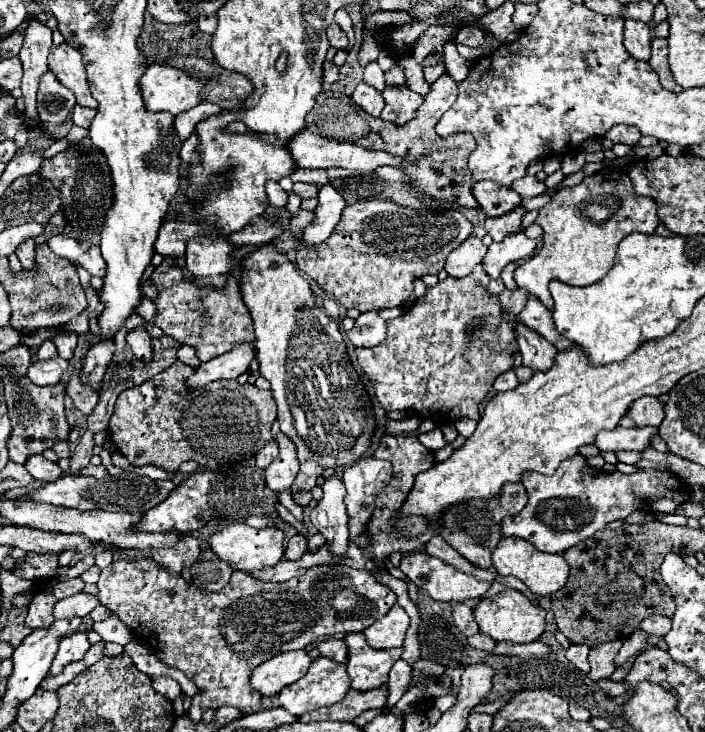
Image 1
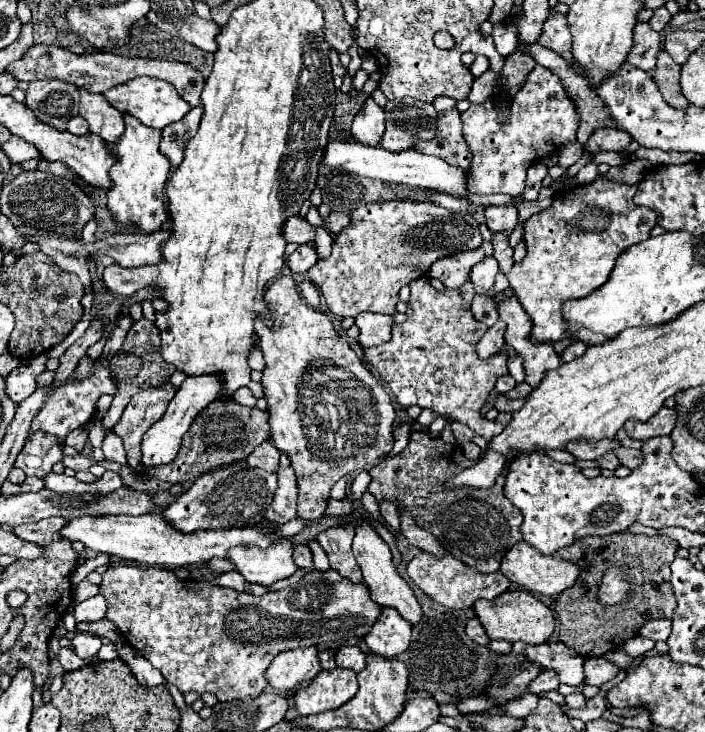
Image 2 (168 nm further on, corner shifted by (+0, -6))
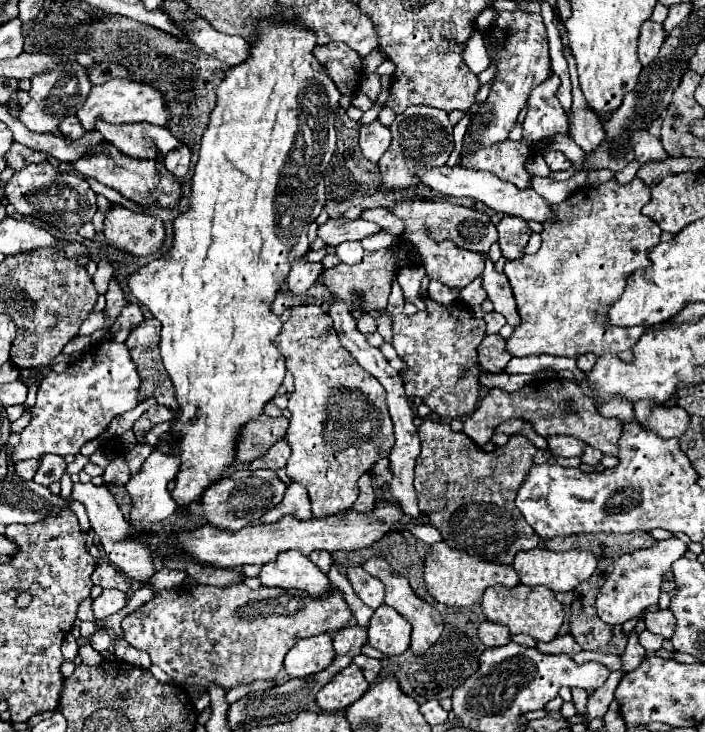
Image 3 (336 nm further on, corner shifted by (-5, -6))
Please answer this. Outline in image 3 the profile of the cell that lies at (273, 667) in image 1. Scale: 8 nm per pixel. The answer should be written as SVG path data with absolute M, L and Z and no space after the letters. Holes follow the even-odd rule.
M316 635L310 639L300 639L286 655L284 667L290 677L308 677L326 669L334 661L332 637Z

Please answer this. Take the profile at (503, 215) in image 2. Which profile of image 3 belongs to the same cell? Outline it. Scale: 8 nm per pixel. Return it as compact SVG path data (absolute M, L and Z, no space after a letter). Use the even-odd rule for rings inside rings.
M504 217L498 223L498 245L502 249L502 257L512 261L524 255L524 247L528 245L528 239L532 235L530 225L524 219L518 217Z

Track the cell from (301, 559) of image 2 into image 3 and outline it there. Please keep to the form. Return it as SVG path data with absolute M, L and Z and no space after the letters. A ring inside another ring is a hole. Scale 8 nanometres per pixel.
M314 551L314 553L310 555L310 559L312 559L324 573L328 573L330 567L332 567L332 557L330 557L330 553L326 553L326 551Z

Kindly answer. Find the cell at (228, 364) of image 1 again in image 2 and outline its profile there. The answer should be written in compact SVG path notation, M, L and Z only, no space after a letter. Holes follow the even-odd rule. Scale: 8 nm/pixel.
M197 375L197 377L187 377L183 381L183 385L179 387L179 391L175 393L175 397L169 403L169 409L165 411L165 415L143 435L143 465L163 465L163 463L171 463L181 447L181 439L185 435L185 431L189 429L189 425L193 423L195 415L205 409L211 401L217 399L217 395L221 393L221 379L217 379L217 375Z

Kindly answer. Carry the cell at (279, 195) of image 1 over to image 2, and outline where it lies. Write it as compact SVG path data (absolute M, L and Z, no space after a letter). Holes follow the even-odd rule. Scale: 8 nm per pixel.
M323 227L315 229L315 245L317 245L317 253L321 259L331 253L331 235Z

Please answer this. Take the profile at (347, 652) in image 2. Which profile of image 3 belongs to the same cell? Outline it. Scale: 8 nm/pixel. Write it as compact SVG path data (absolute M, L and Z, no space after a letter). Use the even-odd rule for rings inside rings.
M358 655L354 659L354 663L364 671L364 677L366 677L368 683L374 683L376 677L380 675L380 671L382 671L382 663L378 659L370 659L366 655Z

